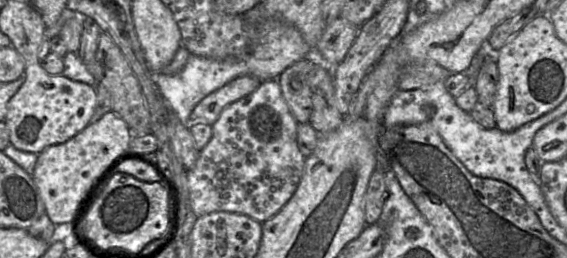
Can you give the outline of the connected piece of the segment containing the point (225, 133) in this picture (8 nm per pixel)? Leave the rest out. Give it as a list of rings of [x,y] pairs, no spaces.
[[[277,79],[261,82],[259,87],[250,95],[226,106],[222,110],[217,121],[212,125],[212,137],[206,146],[200,151],[195,166],[192,169],[187,169],[188,190],[194,213],[198,217],[215,211],[239,213],[250,216],[261,223],[278,213],[293,196],[304,171],[306,157],[298,148],[297,124],[297,121],[290,113],[290,110],[282,96],[281,88]]]

